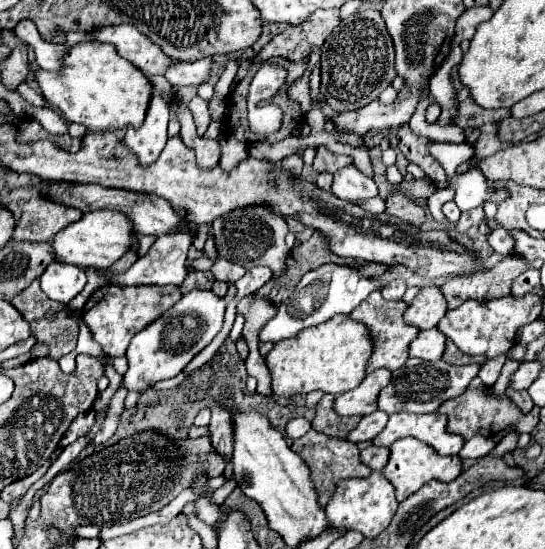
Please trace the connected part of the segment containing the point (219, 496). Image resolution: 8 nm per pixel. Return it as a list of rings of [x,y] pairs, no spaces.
[[[231,478],[231,480],[227,480],[223,486],[214,491],[211,501],[214,504],[223,504],[227,496],[235,490],[235,486],[237,486],[237,482],[235,482],[233,478]]]

